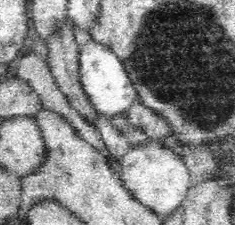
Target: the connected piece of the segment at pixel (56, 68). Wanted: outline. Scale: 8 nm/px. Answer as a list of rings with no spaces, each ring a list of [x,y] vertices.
[[[67,23],[60,33],[53,34],[53,37],[49,38],[44,59],[60,92],[66,95],[70,108],[82,114],[82,118],[88,124],[97,127],[104,117],[85,94],[81,85],[78,70],[78,44],[74,39],[70,23]]]

